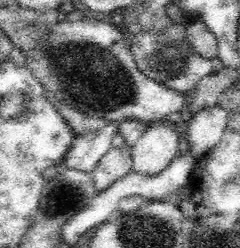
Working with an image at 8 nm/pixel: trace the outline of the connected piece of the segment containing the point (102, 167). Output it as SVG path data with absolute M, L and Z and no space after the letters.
M110 147L92 170L96 190L108 188L113 182L129 174L132 168L131 151L124 147Z

